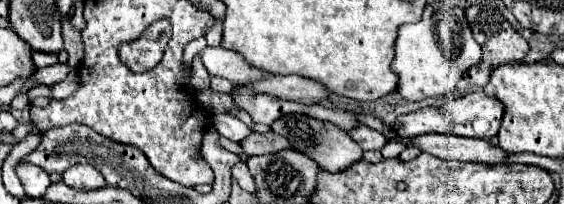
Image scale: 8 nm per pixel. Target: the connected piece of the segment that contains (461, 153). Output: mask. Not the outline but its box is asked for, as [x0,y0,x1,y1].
[409,134,507,162]

